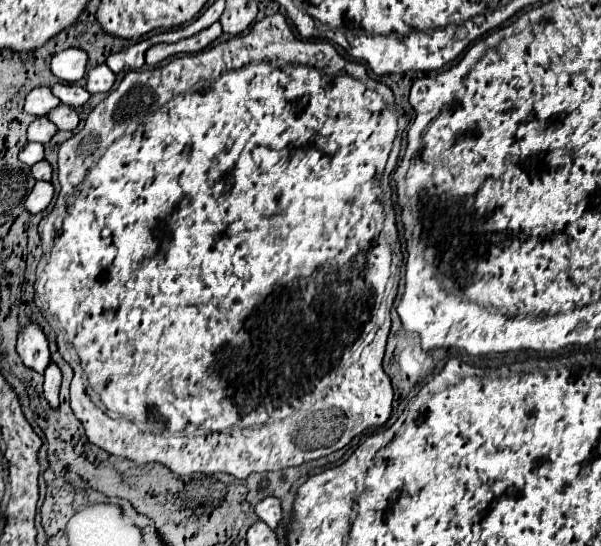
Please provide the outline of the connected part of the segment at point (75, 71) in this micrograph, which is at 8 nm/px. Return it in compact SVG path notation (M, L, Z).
M67 48L67 50L53 56L51 72L61 82L77 82L77 80L81 80L85 76L87 58L89 58L89 54L85 54L85 50Z

